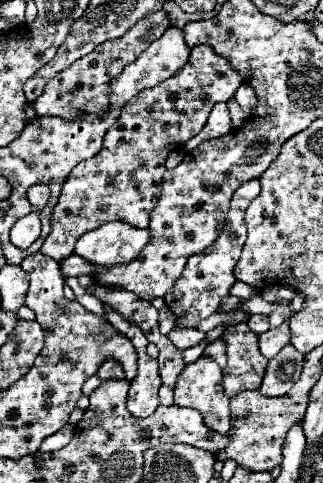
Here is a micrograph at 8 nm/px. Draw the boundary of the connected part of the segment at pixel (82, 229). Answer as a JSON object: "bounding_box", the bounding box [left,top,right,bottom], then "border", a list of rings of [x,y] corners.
{"bounding_box":[41,45,241,261],"border":[[[209,45],[191,49],[189,63],[177,75],[135,95],[123,109],[117,123],[105,135],[101,153],[73,167],[61,197],[53,209],[51,233],[43,241],[41,253],[61,261],[73,253],[77,239],[109,221],[129,221],[129,225],[147,227],[149,213],[161,197],[161,177],[165,159],[171,151],[181,149],[187,137],[197,135],[213,105],[229,101],[239,85],[241,75],[225,57],[219,57]]]}

